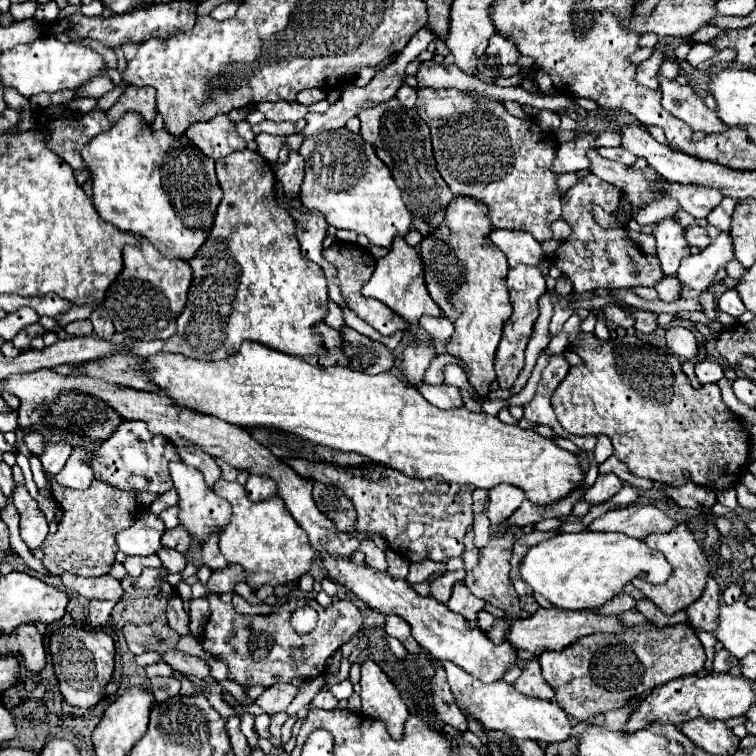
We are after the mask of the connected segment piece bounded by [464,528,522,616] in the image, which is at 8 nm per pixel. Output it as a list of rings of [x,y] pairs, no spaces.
[[[510,528],[506,534],[502,534],[500,538],[490,538],[488,544],[480,550],[480,558],[478,558],[478,566],[470,572],[466,572],[466,580],[464,584],[484,602],[502,608],[506,614],[510,616],[518,616],[520,614],[520,596],[516,594],[512,582],[510,582],[510,556],[512,556],[512,546],[514,542],[522,536],[520,528]]]

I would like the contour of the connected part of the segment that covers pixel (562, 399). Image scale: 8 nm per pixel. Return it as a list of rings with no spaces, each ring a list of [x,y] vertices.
[[[580,334],[570,348],[584,360],[584,364],[572,366],[552,394],[552,408],[566,432],[576,436],[606,434],[612,440],[614,456],[618,456],[634,476],[652,482],[668,486],[684,486],[686,482],[692,482],[714,490],[736,486],[740,480],[738,474],[744,472],[750,458],[750,434],[744,430],[740,416],[724,404],[718,384],[694,388],[674,354],[654,348],[636,336],[616,336],[600,342],[594,334]]]

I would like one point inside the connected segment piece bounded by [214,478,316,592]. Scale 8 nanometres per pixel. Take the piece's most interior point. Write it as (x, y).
(262, 537)

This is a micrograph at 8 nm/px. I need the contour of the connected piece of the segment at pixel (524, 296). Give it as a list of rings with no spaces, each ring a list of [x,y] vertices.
[[[520,264],[516,268],[510,268],[510,272],[508,272],[508,290],[510,290],[510,302],[512,302],[514,312],[504,324],[502,340],[496,350],[496,360],[494,360],[496,380],[498,380],[500,388],[512,388],[514,380],[518,378],[518,374],[524,366],[524,350],[526,350],[526,344],[530,340],[532,328],[538,318],[538,298],[546,292],[546,282],[544,282],[544,276],[538,266]]]

